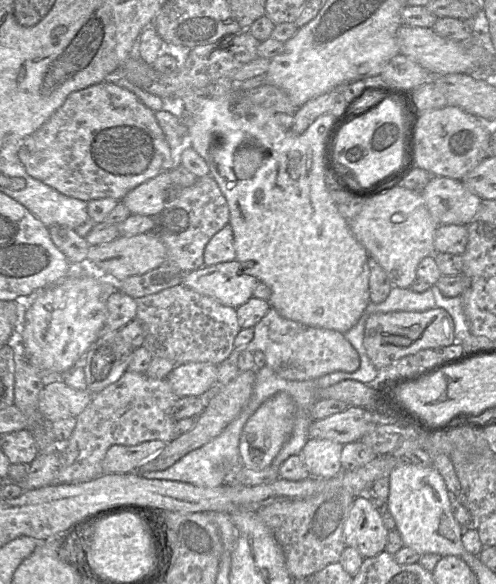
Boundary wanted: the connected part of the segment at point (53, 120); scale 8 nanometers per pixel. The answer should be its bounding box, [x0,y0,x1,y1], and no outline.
[18,81,181,202]

